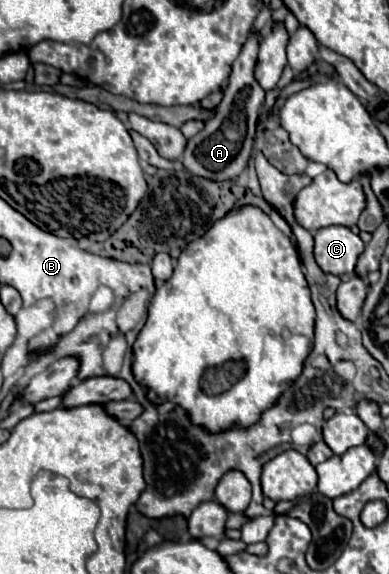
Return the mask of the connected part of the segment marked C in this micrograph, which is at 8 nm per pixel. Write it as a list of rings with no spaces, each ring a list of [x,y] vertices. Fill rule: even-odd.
[[[327,226],[317,230],[313,254],[323,272],[343,276],[353,274],[357,258],[363,252],[363,240],[345,226]]]

